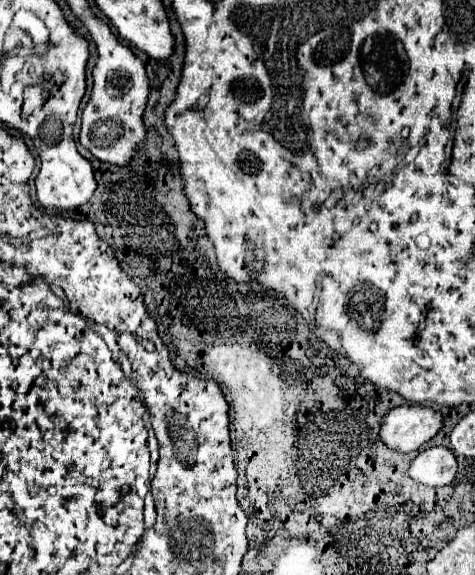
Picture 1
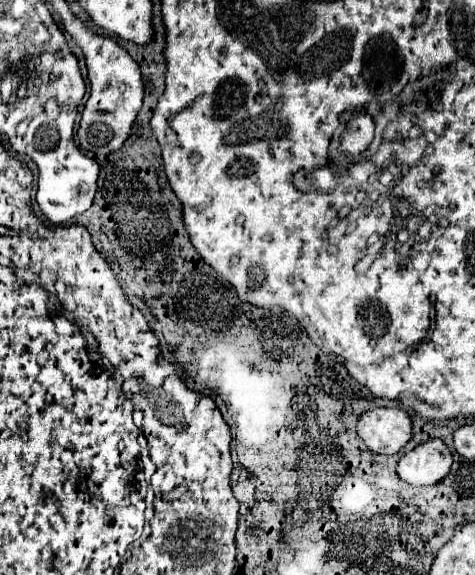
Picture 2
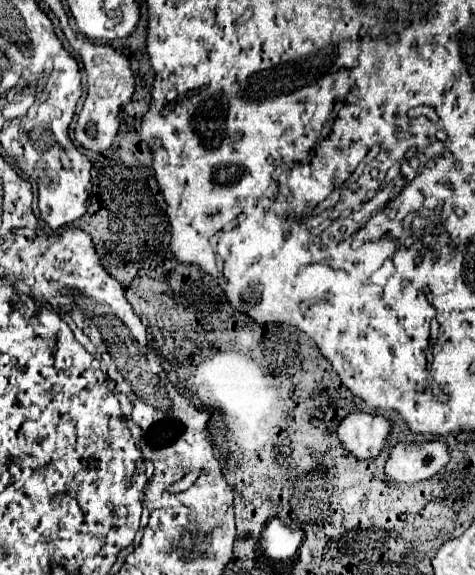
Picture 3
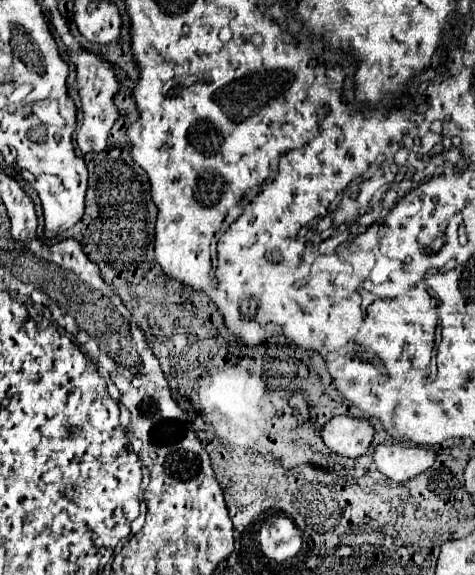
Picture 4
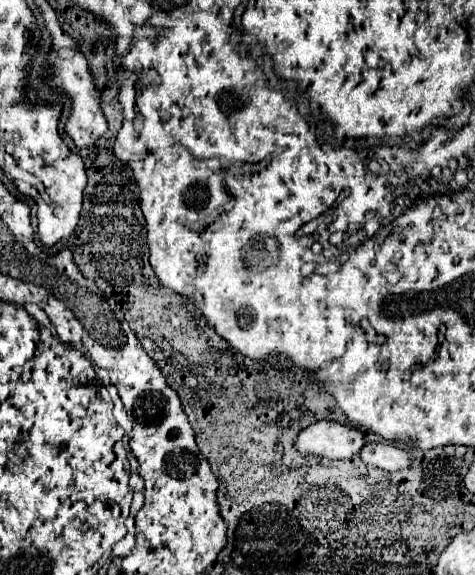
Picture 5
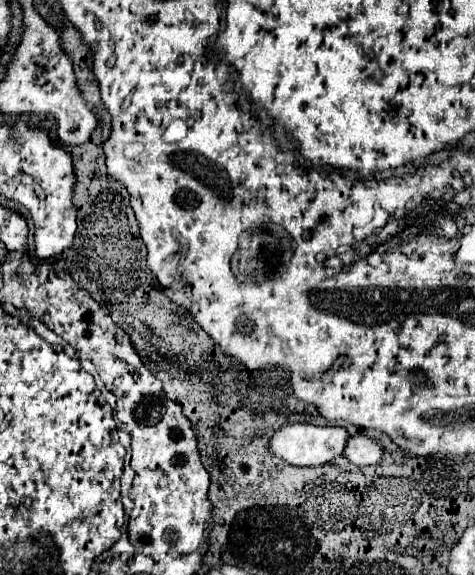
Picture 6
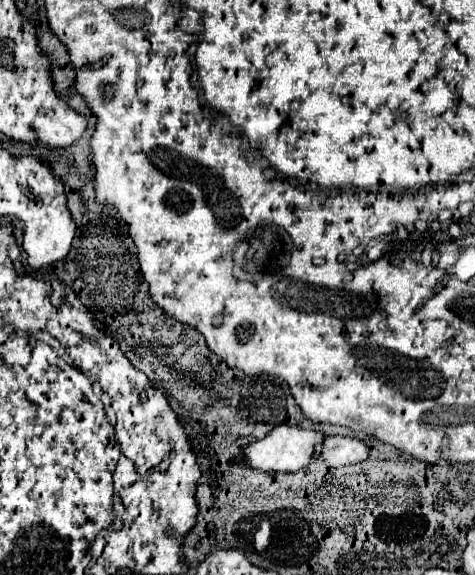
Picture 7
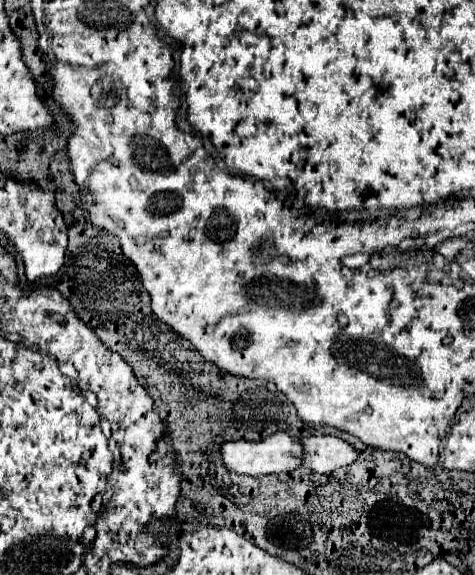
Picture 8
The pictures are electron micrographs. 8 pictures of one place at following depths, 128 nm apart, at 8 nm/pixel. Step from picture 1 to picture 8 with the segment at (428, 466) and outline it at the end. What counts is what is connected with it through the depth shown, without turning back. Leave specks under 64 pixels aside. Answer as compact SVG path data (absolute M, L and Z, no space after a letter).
M306 436L304 444L304 466L314 472L328 474L340 466L348 466L358 458L354 446L336 436Z

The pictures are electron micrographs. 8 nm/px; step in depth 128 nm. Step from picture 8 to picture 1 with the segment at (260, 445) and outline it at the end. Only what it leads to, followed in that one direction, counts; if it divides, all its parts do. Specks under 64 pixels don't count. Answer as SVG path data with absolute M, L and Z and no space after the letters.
M406 404L390 410L382 422L380 438L396 452L414 452L444 428L442 414L430 406Z

